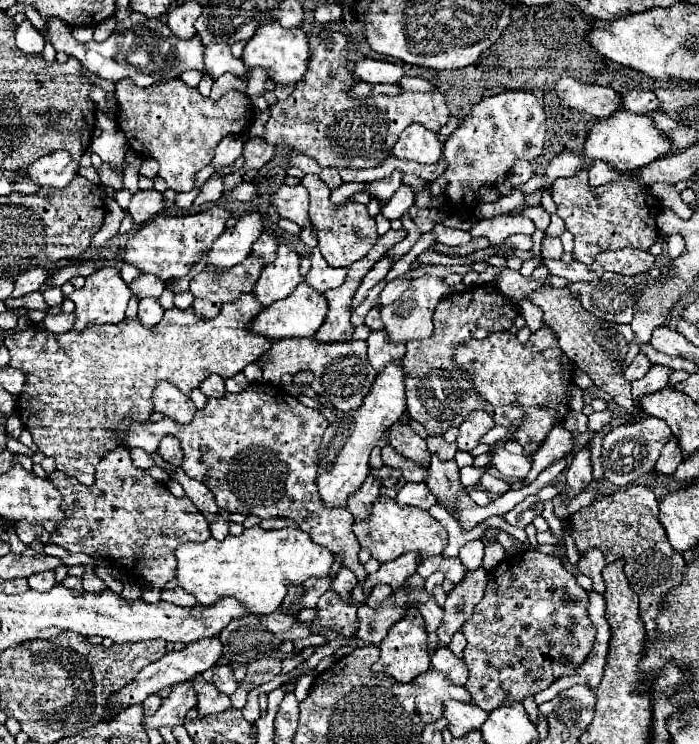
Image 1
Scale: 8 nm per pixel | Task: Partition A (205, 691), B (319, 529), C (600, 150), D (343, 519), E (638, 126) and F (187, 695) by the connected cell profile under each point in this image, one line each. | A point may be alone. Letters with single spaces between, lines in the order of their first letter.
A
B D
C E
F

